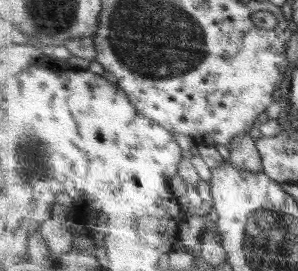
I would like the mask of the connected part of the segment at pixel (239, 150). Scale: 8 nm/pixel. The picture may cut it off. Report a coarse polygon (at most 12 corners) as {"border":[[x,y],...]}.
{"border":[[249,133],[228,147],[228,162],[243,171],[262,172],[265,164]]}

